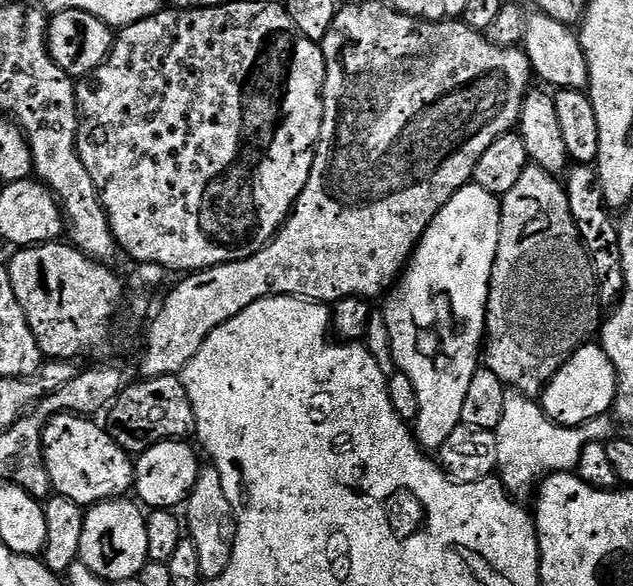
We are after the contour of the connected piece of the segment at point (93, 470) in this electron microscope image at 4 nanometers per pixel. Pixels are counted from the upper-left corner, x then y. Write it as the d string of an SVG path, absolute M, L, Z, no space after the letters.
M56 415L42 430L42 452L48 469L51 488L57 494L68 497L68 501L76 501L83 509L89 509L95 503L103 503L105 499L121 499L131 494L134 486L135 460L131 452L125 451L110 436L105 426L94 424L95 420L81 415Z

